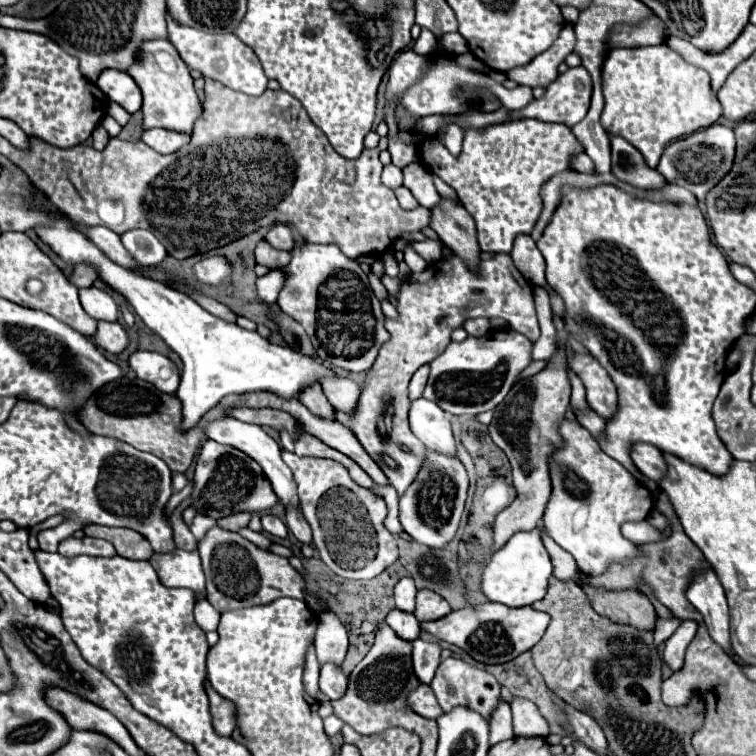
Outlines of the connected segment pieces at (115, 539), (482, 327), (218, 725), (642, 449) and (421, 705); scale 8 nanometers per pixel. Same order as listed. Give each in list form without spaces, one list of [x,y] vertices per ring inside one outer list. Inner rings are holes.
[[[88,525],[84,529],[88,537],[100,537],[110,541],[120,557],[126,559],[138,559],[138,561],[148,561],[152,557],[152,547],[146,537],[132,529],[118,529],[118,527],[102,527],[102,525]]]
[[[476,317],[476,319],[468,319],[462,327],[466,329],[466,333],[468,333],[468,335],[482,337],[482,335],[486,335],[486,333],[488,333],[488,329],[490,329],[490,321],[488,321],[488,319],[484,319],[484,317]]]
[[[208,685],[208,697],[210,697],[210,713],[212,713],[212,725],[214,731],[222,737],[230,737],[236,727],[236,709],[230,701],[224,701],[212,687]]]
[[[636,443],[636,447],[632,447],[630,457],[634,461],[634,465],[650,479],[660,481],[666,473],[666,463],[664,457],[660,453],[658,447],[652,447],[648,443]]]
[[[418,685],[414,691],[408,693],[408,707],[426,719],[436,719],[442,713],[442,709],[428,685]]]

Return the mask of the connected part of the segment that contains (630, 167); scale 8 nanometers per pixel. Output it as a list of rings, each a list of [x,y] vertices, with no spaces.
[[[610,135],[610,147],[612,147],[612,173],[620,181],[626,181],[642,189],[658,189],[666,185],[662,175],[656,169],[646,167],[640,151],[632,147],[628,141]]]

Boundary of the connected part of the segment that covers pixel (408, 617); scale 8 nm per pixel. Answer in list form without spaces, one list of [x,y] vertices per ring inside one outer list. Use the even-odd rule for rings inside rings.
[[[394,609],[386,617],[386,623],[392,627],[392,631],[396,631],[396,635],[400,639],[406,639],[412,643],[420,637],[420,623],[416,621],[416,617],[412,613],[404,613],[404,611]]]

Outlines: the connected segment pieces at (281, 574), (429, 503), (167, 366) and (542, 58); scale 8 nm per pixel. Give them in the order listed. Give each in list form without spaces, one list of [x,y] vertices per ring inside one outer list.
[[[214,525],[198,543],[198,551],[200,551],[202,567],[206,573],[208,601],[220,613],[242,609],[242,607],[266,605],[280,597],[304,599],[306,595],[302,575],[288,563],[286,557],[260,549],[238,533],[232,533]]]
[[[432,449],[426,451],[428,459],[424,459],[424,467],[420,467],[416,479],[400,497],[400,523],[414,541],[430,547],[444,547],[456,535],[466,501],[468,475],[456,457],[440,455]]]
[[[136,351],[128,363],[138,379],[152,383],[162,393],[176,393],[176,387],[180,383],[180,371],[168,357],[150,351]]]
[[[556,43],[546,53],[540,53],[532,63],[512,69],[510,79],[524,85],[524,83],[536,83],[540,87],[546,87],[556,79]]]

